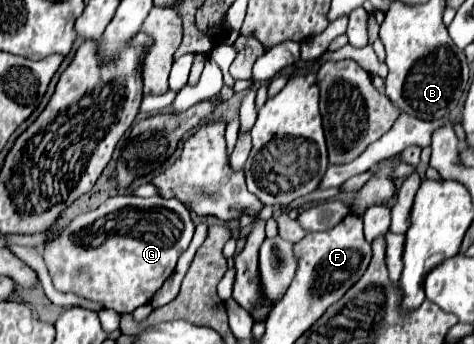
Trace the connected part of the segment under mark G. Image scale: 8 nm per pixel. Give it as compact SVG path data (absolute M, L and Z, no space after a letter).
M116 195L116 197L110 197L106 203L102 203L96 211L88 211L80 217L76 217L68 227L66 231L52 243L46 245L44 249L44 261L46 261L46 267L50 271L50 277L54 281L54 287L62 293L74 293L78 297L84 297L84 299L90 299L90 301L98 301L102 303L106 309L114 309L116 313L132 313L134 309L142 307L142 305L148 305L150 299L154 297L154 293L162 287L162 283L172 275L174 267L176 267L176 261L178 257L188 249L190 241L192 241L192 235L194 235L194 223L192 223L192 215L190 211L186 211L186 207L182 207L182 203L178 203L176 199L162 199L162 197L148 197L148 199L142 199L142 197L130 197L130 195Z

